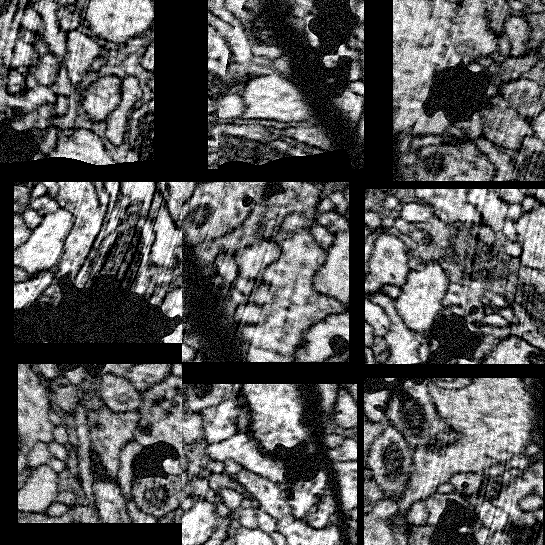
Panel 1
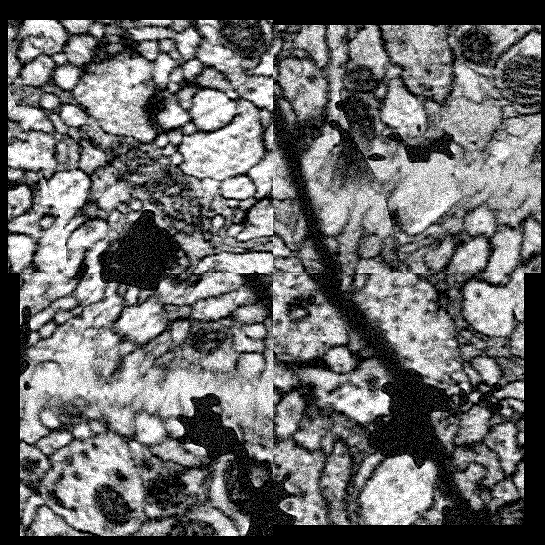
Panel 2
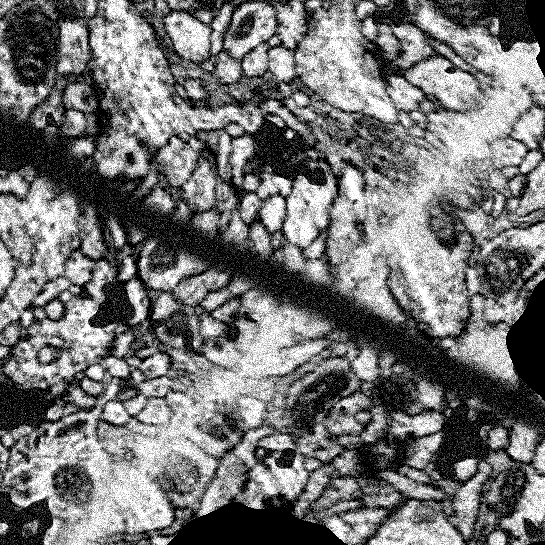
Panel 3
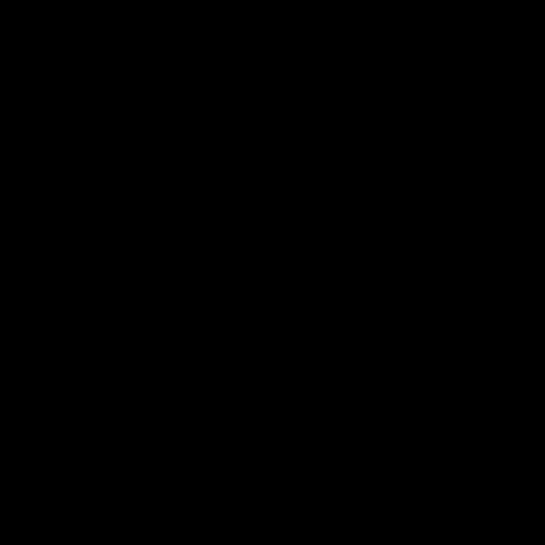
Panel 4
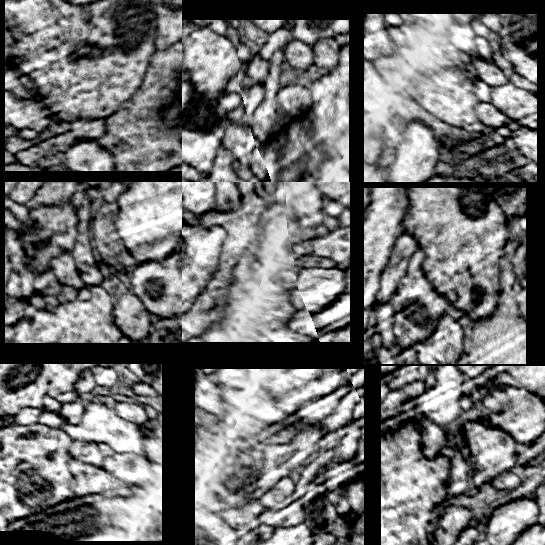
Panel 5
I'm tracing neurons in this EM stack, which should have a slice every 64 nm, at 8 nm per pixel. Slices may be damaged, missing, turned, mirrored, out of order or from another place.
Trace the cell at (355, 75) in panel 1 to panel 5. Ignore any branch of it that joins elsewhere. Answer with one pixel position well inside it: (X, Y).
(294, 515)

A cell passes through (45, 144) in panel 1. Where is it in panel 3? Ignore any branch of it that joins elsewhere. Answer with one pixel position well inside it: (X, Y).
(378, 494)

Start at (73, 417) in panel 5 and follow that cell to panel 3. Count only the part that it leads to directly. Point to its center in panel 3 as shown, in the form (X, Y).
(93, 388)

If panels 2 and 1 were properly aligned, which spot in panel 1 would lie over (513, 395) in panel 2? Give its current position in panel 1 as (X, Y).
(543, 49)

